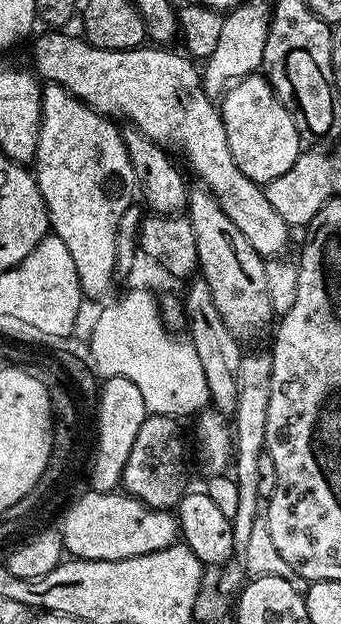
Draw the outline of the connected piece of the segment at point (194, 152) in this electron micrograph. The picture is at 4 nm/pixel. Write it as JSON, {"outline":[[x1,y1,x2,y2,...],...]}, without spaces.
{"outline":[[58,29,46,34,50,35,42,35,34,43,34,64,32,64,33,70,46,83,59,83,64,90,73,93,78,100,93,111,97,111,99,115,117,117,119,120,127,119,125,121,127,124,137,127,150,139,156,140,161,147,173,149,175,152,182,151,187,165,202,178,199,180,213,193,216,201,220,201,220,209,224,209,224,213,232,217,240,233,244,233,248,245,252,245,252,249,256,249,258,255,282,257,287,254,285,251,290,243,292,228,284,221,284,217,280,217,280,213,276,213,276,209,272,209,265,190,248,177,244,177,236,161,232,161,232,149,228,149,228,137,224,133,219,108,215,100,203,89,203,76,199,68,198,71,194,68,196,63,193,58,182,53,177,55,176,52,170,51,174,49,167,49,162,45,143,45,127,51,109,51,93,47,77,34,64,35,68,33]]}

